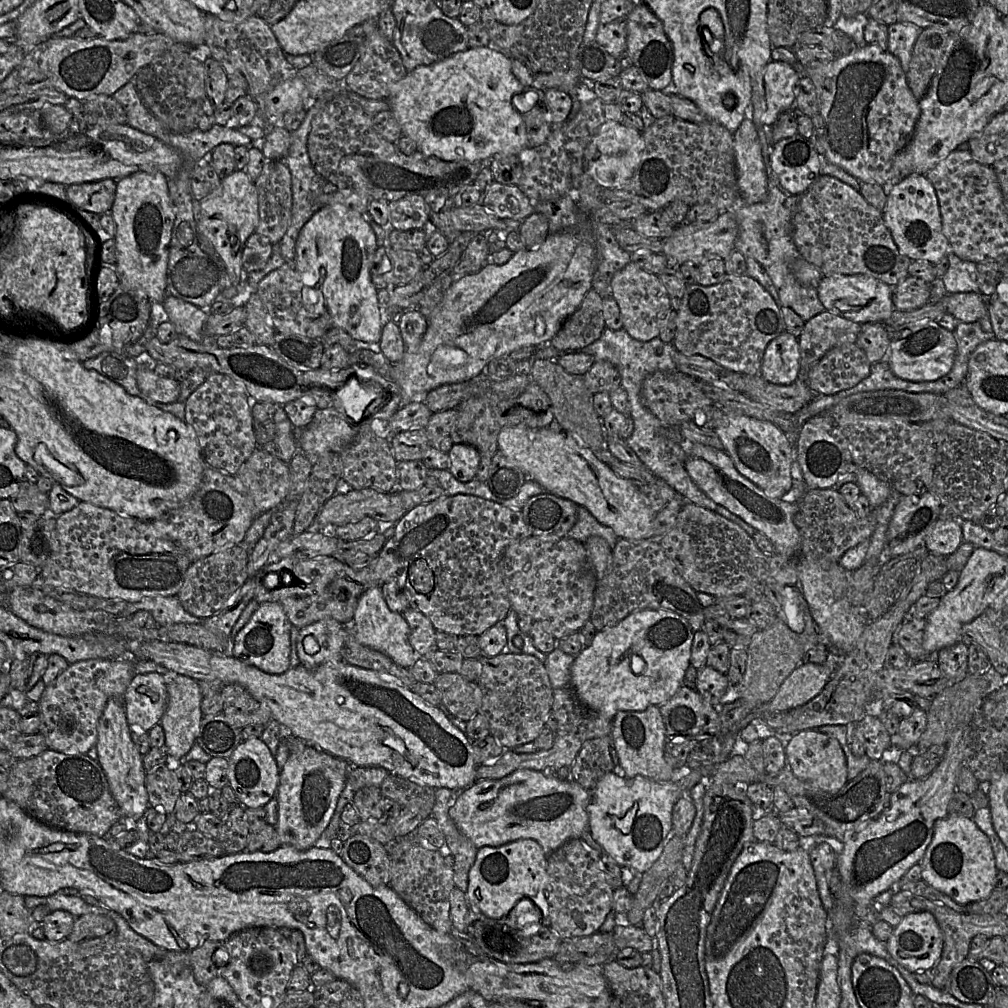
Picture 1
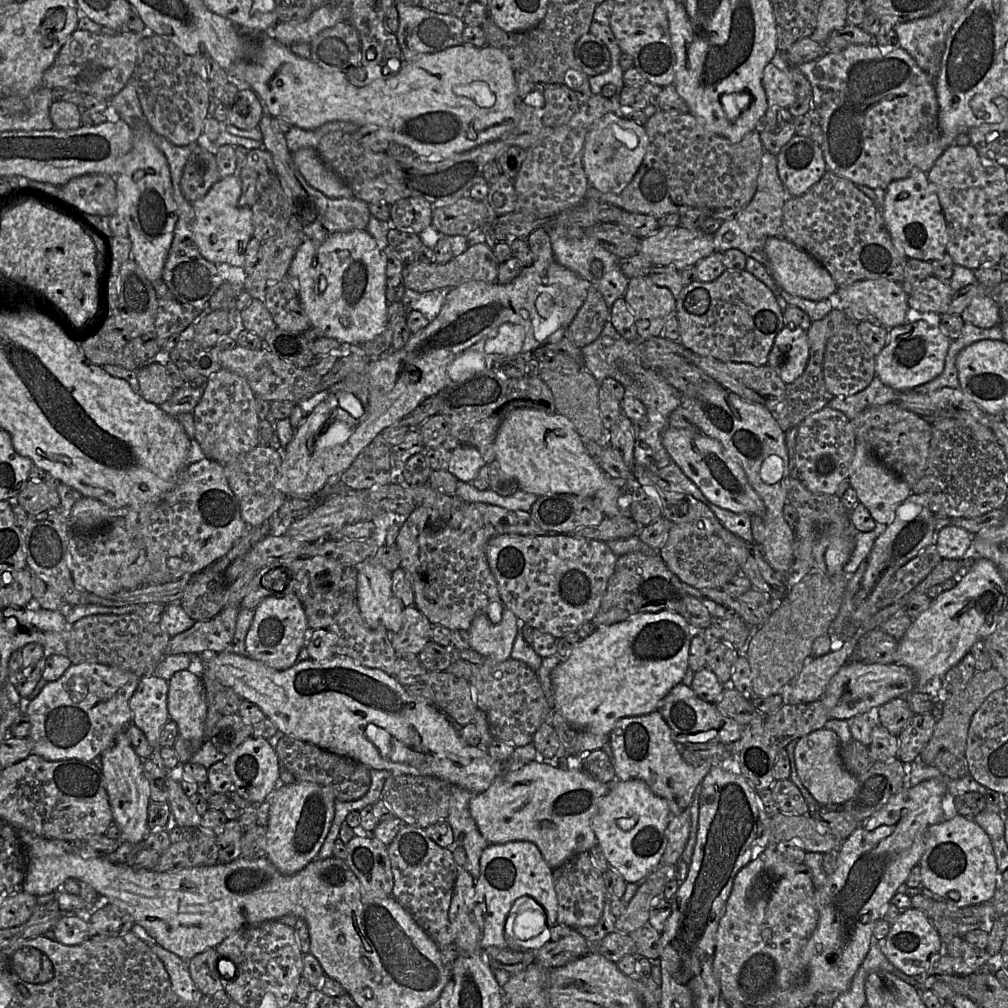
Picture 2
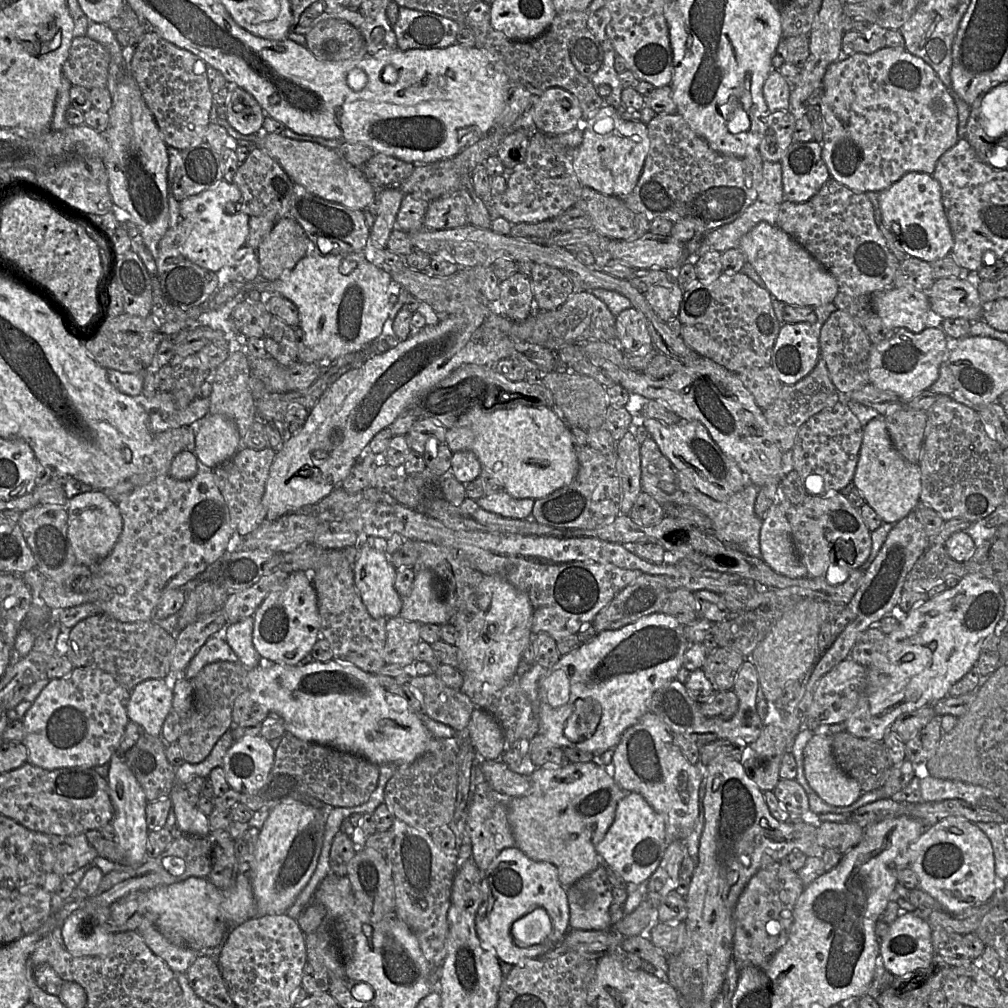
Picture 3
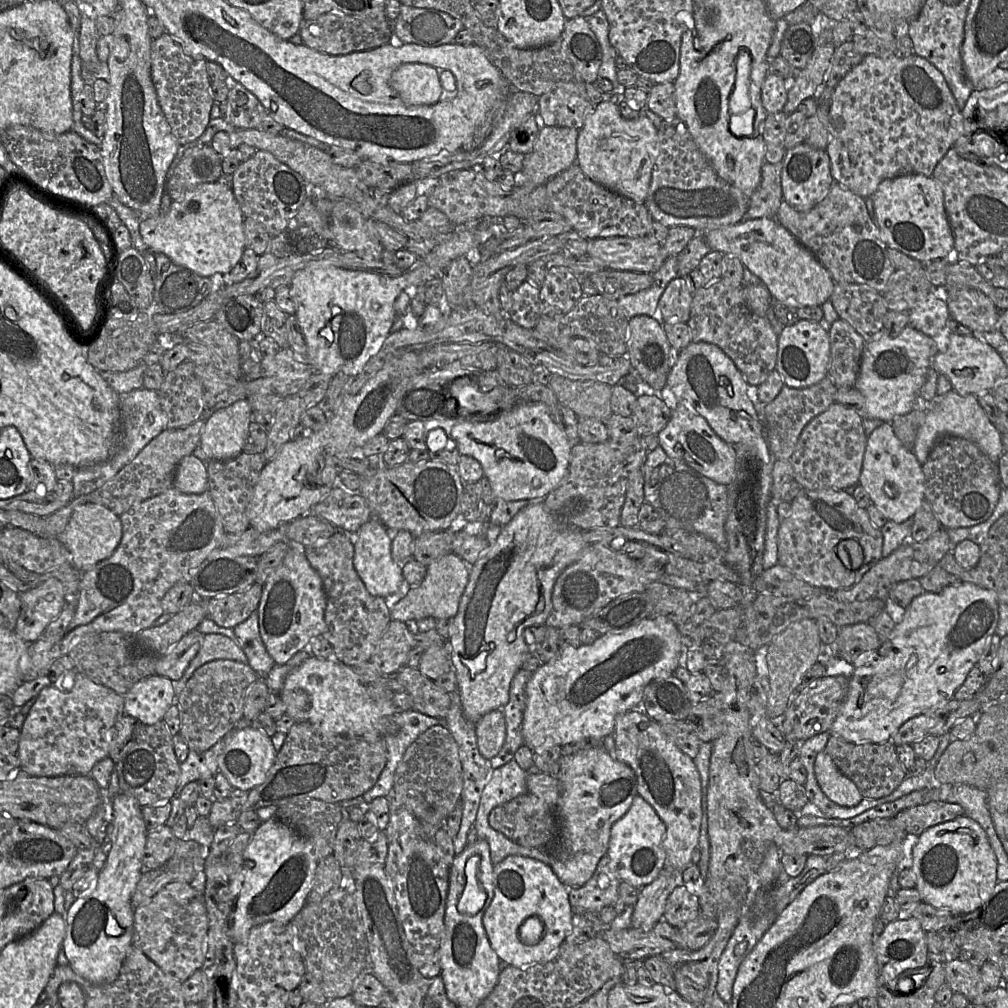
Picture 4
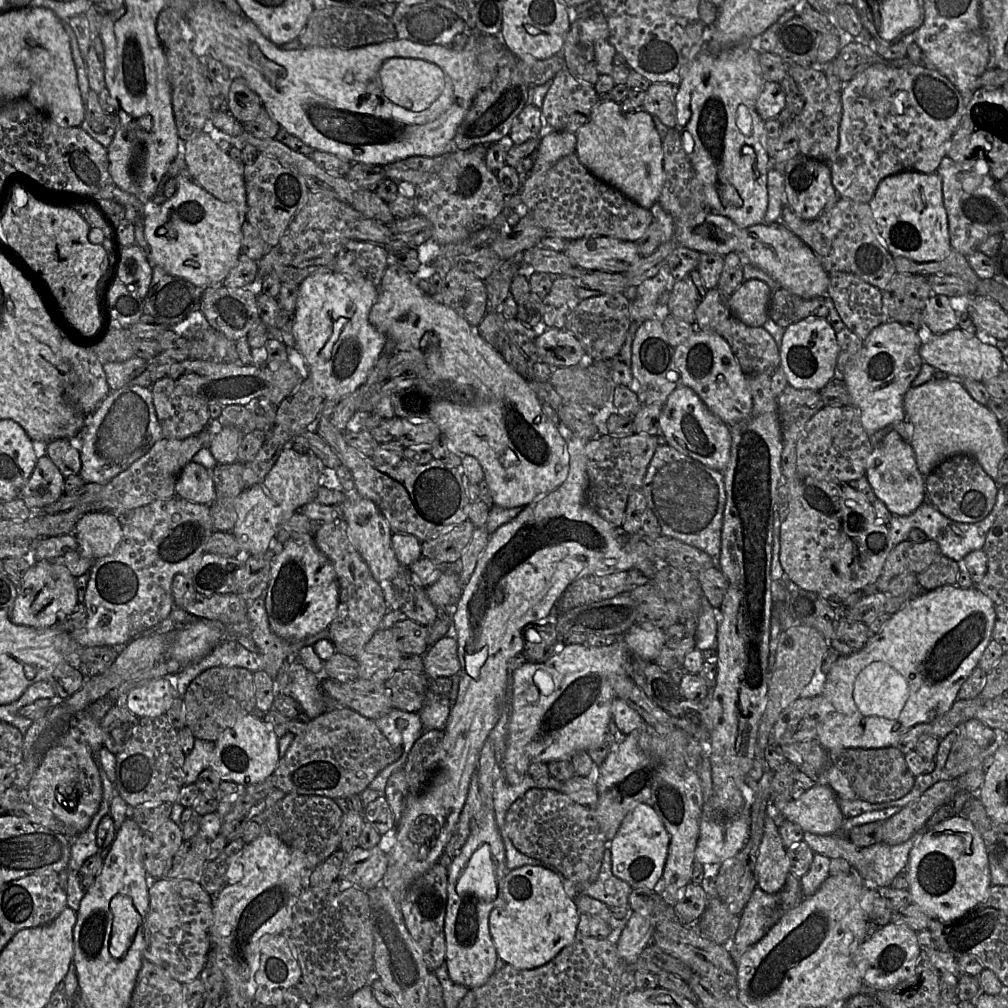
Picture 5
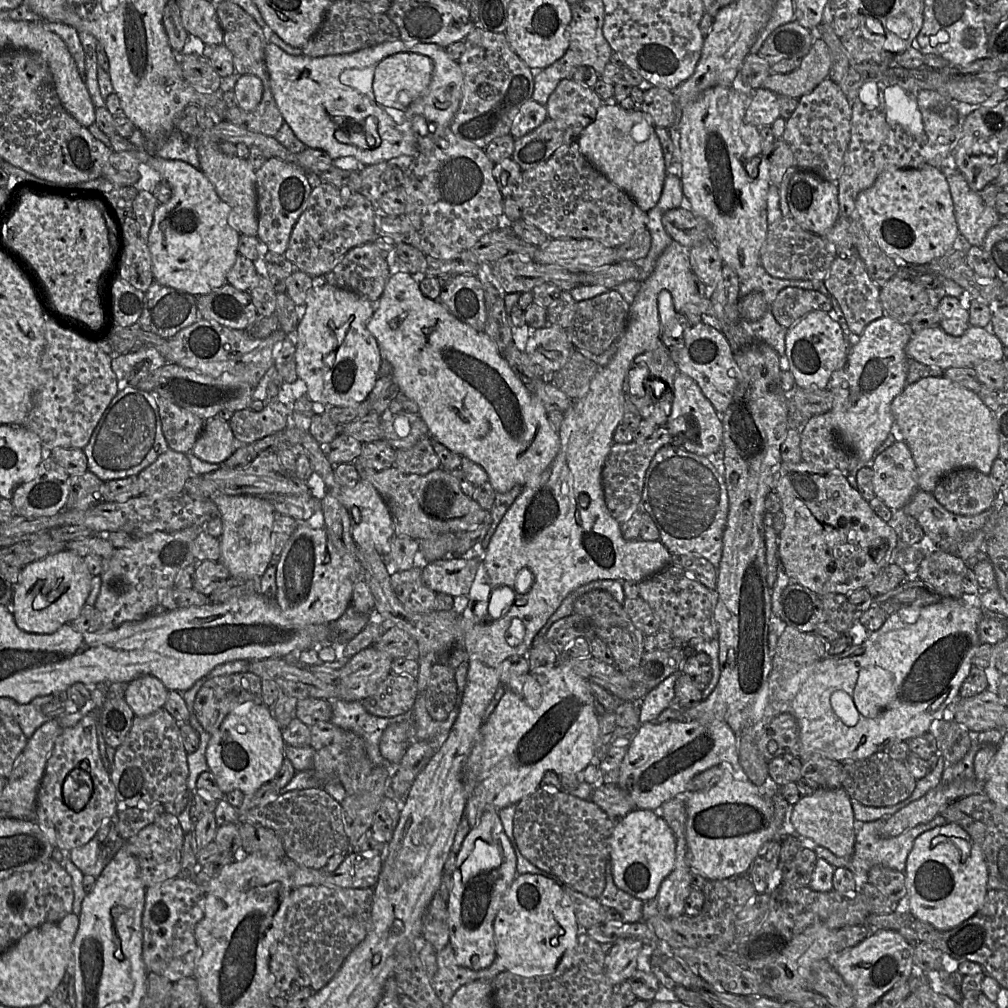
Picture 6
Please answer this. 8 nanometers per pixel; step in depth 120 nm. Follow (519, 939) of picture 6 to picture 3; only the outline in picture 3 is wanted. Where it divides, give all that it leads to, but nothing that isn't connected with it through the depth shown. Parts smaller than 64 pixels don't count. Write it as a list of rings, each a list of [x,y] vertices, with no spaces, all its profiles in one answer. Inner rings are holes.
[[[516,846],[505,848],[496,856],[484,872],[480,889],[482,902],[475,917],[476,933],[484,947],[492,951],[499,961],[515,966],[528,959],[541,957],[562,940],[570,929],[567,889],[561,885],[556,867],[545,861],[531,859]],[[537,907],[548,913],[551,932],[539,944],[522,946],[512,938],[511,926]]]

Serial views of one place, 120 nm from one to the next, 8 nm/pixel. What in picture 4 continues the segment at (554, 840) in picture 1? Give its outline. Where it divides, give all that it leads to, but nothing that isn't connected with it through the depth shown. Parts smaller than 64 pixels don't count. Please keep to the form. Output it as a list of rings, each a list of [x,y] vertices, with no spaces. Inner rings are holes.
[[[603,747],[561,758],[558,775],[550,776],[557,776],[562,786],[558,804],[555,806],[560,846],[552,854],[550,867],[568,889],[579,888],[592,877],[598,862],[606,855],[613,824],[628,811],[638,795],[637,778],[628,765],[618,761]]]

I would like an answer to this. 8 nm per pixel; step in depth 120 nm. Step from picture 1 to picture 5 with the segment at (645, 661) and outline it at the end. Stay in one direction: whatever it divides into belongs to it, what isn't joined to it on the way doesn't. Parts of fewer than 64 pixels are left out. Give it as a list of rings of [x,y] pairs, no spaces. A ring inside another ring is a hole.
[[[635,624],[610,645],[563,645],[545,662],[526,662],[515,670],[509,733],[505,754],[499,763],[507,782],[521,783],[533,763],[570,761],[578,751],[599,747],[612,720],[615,679],[627,675],[630,654],[654,662],[664,646],[663,629]]]

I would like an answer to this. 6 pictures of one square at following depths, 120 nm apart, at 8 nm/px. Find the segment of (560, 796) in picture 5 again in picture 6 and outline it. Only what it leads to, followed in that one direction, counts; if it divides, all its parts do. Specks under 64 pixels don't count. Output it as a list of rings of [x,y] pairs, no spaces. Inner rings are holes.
[[[538,788],[516,804],[513,834],[521,854],[528,861],[584,895],[598,899],[606,885],[606,863],[616,821],[591,800],[583,800],[563,790],[545,791]]]

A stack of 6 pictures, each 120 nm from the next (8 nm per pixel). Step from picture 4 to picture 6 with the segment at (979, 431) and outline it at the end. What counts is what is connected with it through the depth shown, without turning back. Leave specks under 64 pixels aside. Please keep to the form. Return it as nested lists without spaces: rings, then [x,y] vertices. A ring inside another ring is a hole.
[[[944,376],[941,377],[922,377],[917,382],[907,384],[904,389],[894,398],[891,403],[891,412],[894,416],[896,424],[899,426],[903,440],[908,445],[914,462],[918,471],[918,488],[924,492],[932,493],[938,483],[938,481],[947,473],[961,468],[973,468],[980,472],[989,475],[992,464],[996,458],[999,457],[999,437],[996,430],[996,422],[994,418],[994,412],[992,412],[980,399],[980,397],[973,391],[959,385]]]

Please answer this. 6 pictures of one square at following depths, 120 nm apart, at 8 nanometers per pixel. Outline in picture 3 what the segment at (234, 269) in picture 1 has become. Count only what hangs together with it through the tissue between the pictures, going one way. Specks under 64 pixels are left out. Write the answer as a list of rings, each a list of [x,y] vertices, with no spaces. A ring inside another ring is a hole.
[[[219,181],[210,189],[180,202],[177,247],[191,262],[212,272],[223,267],[235,267],[235,254],[244,245],[249,234],[249,215],[237,212],[236,203],[241,192],[234,183]]]

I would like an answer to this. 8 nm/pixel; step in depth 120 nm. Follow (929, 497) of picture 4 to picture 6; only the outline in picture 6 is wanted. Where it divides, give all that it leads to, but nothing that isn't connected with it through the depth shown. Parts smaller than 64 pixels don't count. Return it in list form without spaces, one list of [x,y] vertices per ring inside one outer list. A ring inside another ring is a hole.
[[[973,468],[947,473],[932,494],[946,510],[961,516],[978,515],[992,507],[997,499],[989,475]]]

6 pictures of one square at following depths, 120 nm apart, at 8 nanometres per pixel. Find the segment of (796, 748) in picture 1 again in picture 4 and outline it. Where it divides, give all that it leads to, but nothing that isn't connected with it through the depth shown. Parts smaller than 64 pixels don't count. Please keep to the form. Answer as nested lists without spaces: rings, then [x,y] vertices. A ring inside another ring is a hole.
[[[825,750],[816,756],[814,771],[821,790],[834,803],[852,807],[863,799],[855,783],[837,768]]]

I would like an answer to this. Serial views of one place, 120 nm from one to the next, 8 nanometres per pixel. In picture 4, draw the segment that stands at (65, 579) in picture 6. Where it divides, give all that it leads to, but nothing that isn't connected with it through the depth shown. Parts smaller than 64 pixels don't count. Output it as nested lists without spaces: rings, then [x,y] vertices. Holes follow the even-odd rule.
[[[50,578],[19,595],[21,611],[14,631],[31,644],[41,638],[47,626],[59,616],[66,606],[66,595],[63,584],[56,578]]]

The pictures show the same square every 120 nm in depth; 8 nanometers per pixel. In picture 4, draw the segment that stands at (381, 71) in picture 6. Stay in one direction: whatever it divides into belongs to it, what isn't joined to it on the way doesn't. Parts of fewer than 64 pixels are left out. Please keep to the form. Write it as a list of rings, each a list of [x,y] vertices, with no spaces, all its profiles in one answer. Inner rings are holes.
[[[420,63],[400,65],[391,76],[391,85],[408,105],[432,105],[443,92],[436,68]]]

